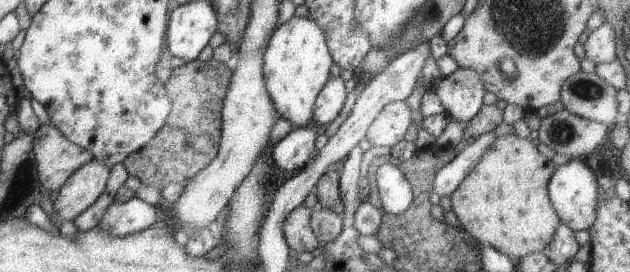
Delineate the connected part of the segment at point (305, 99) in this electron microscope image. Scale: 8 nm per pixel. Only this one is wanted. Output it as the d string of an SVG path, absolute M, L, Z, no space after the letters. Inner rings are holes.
M291 16L288 21L272 31L263 52L262 74L265 89L279 117L281 116L283 119L290 121L292 128L300 128L312 119L313 102L316 95L330 78L329 67L331 67L332 59L325 40L323 32L313 20L310 20L307 16Z

